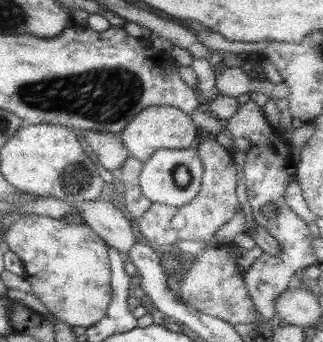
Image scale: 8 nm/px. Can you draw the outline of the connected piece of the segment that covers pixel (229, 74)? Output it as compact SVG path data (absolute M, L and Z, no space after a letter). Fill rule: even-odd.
M242 64L234 68L225 67L221 72L216 72L215 85L223 95L235 98L247 92L262 92L262 94L266 94L276 101L281 98L289 98L289 88L286 84L283 82L272 84L267 78L264 78L264 80L253 79L243 70Z

